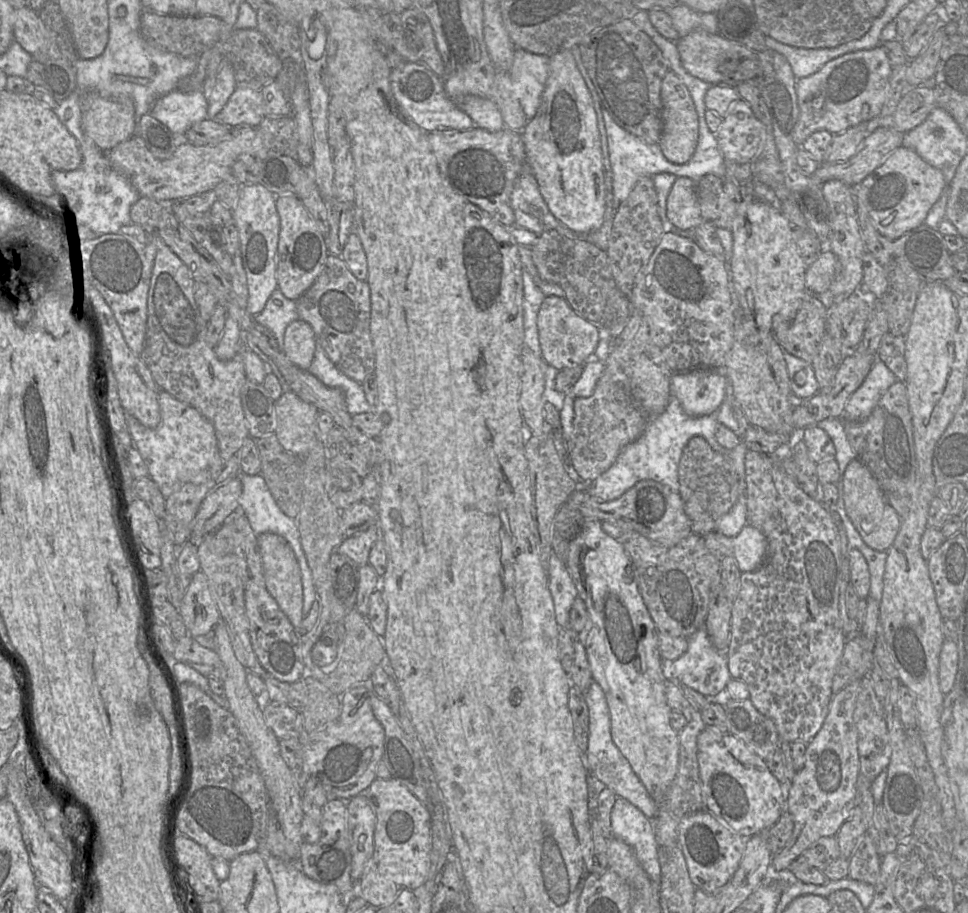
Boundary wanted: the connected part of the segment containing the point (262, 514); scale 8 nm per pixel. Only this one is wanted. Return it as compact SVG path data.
M239 472L237 477L240 479L242 484L242 492L238 499L238 509L248 519L254 534L257 536L263 533L277 534L283 537L288 542L295 554L295 557L300 567L302 578L303 605L301 614L303 619L309 613L309 610L314 600L317 599L317 594L315 586L313 584L312 574L301 546L296 522L294 519L285 515L282 512L282 510L278 507L261 474L247 475L242 472Z

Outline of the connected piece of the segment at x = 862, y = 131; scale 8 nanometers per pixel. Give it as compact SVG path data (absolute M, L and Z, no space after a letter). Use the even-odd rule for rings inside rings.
M870 120L862 122L842 133L834 134L823 163L842 163L851 159L875 130L868 127L869 122Z

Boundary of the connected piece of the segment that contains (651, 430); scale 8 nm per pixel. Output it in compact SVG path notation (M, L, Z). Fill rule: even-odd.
M672 396L665 411L653 418L641 436L628 444L620 452L613 465L592 482L590 495L599 501L612 501L642 480L654 480L677 492L680 487L678 468L683 450L692 437L701 436L706 439L713 450L725 457L738 476L739 497L732 508L721 516L716 524L717 532L727 537L736 536L748 523L745 455L749 449L741 441L733 449L721 446L715 438L716 423L716 412L713 415L691 416L684 411L678 399Z

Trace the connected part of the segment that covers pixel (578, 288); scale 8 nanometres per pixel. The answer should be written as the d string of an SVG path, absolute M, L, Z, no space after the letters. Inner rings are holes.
M555 230L538 235L537 241L530 246L531 257L541 280L558 284L565 292L569 305L582 317L594 323L603 321L605 303L611 290L616 287L611 266L605 250L583 239L570 239Z

